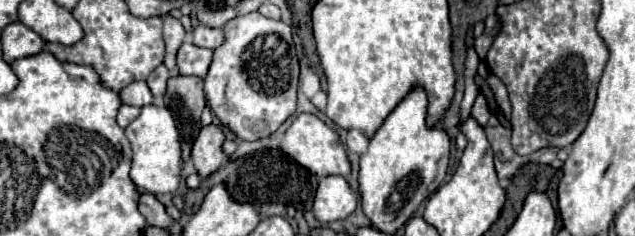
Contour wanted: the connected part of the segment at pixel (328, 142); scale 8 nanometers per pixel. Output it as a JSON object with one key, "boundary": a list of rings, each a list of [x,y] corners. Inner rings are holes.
{"boundary":[[[309,113],[299,115],[291,123],[291,127],[285,131],[285,137],[283,137],[279,149],[287,157],[291,157],[293,161],[297,161],[301,167],[309,169],[311,173],[315,173],[319,177],[325,177],[325,175],[347,177],[349,171],[351,171],[351,165],[347,161],[347,153],[345,153],[339,137],[337,137],[337,133],[333,133],[333,129],[329,129],[319,117],[309,115]]]}

